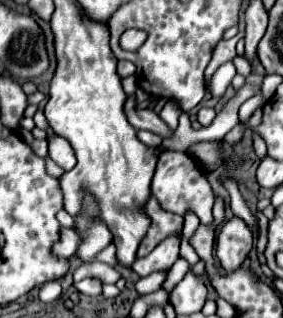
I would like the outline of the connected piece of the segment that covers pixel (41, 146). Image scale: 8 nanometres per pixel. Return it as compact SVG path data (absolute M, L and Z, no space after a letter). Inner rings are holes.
M19 129L17 131L25 141L27 141L27 145L39 155L39 157L49 157L49 151L47 151L47 139L35 139L33 135L31 135L31 131L27 131L27 129Z

